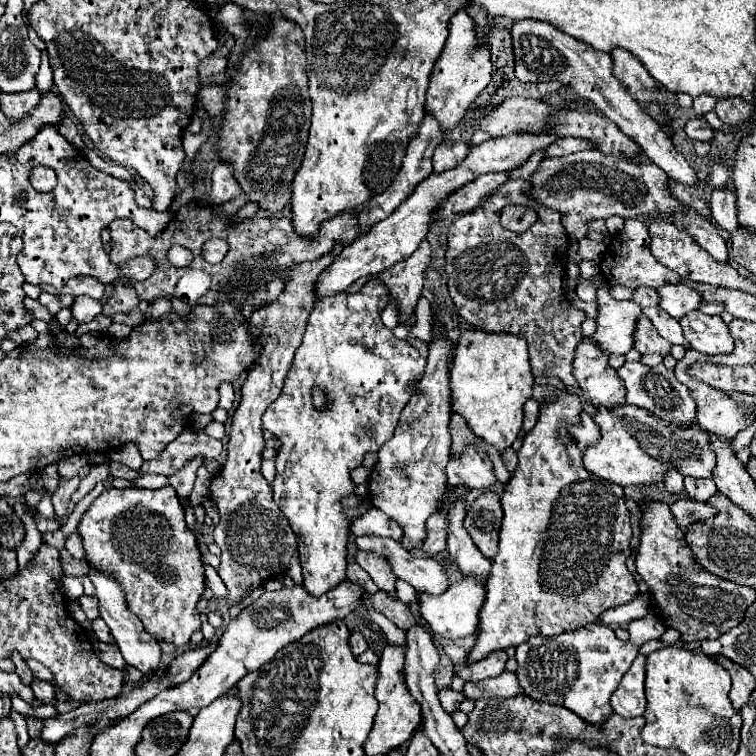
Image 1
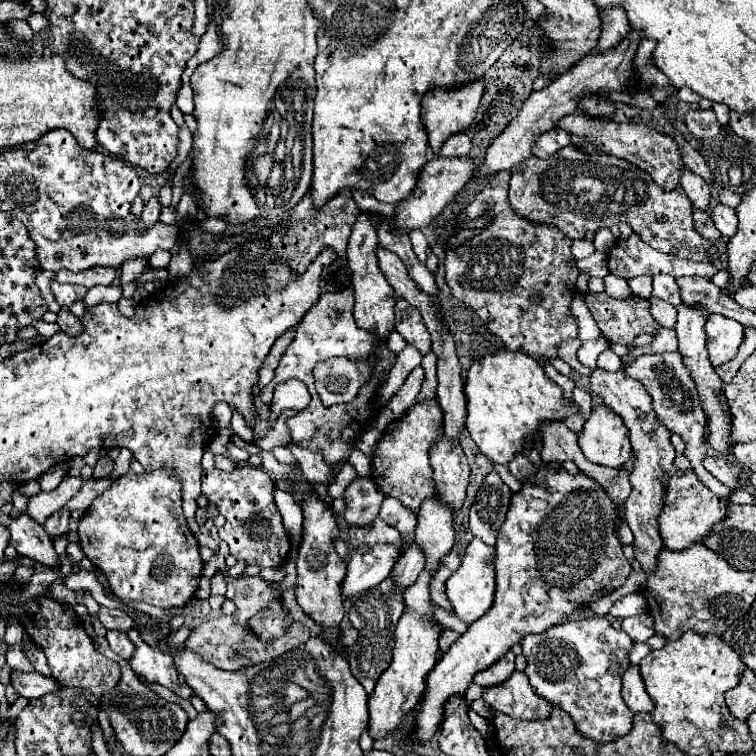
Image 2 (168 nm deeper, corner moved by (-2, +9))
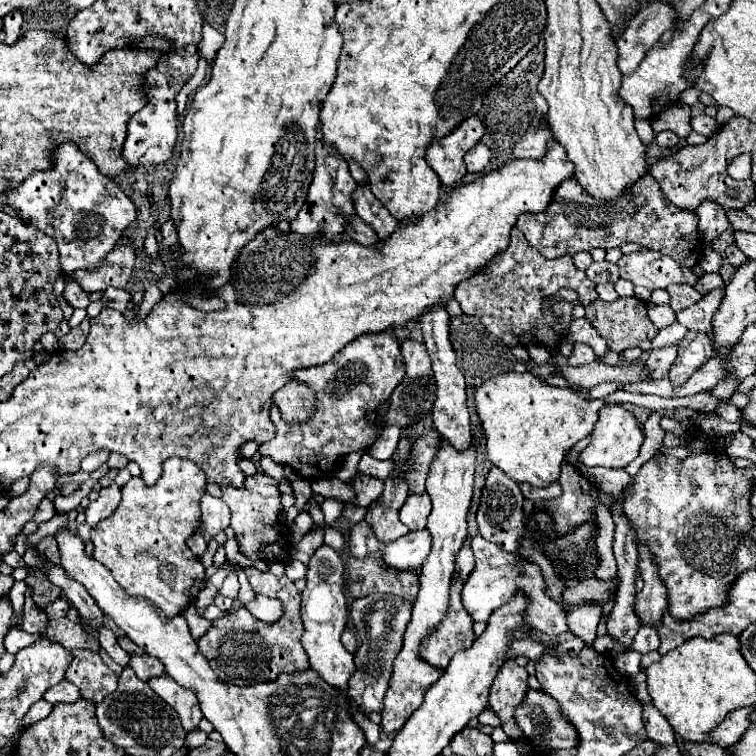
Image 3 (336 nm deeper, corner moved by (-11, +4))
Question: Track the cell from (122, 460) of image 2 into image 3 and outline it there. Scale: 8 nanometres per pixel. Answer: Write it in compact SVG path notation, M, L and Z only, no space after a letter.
M120 486L102 488L102 490L98 492L98 498L92 500L92 502L88 504L88 508L84 510L84 514L86 514L86 524L94 528L100 520L108 518L108 516L116 510L116 506L120 504L120 498L122 498Z

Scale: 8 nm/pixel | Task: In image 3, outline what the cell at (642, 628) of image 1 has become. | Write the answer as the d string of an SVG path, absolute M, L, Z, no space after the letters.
M640 626L634 642L632 642L632 650L636 652L652 652L652 650L658 650L660 646L660 640L658 640L658 632L654 626Z

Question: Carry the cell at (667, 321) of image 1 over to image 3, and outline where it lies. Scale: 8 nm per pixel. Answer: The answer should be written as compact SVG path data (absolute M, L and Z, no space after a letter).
M648 302L648 318L652 320L652 324L656 328L666 328L666 326L670 326L670 324L676 322L676 312L672 310L670 304L656 306L656 304Z

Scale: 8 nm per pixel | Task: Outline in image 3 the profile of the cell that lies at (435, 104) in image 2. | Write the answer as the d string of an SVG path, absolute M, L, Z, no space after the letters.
M478 116L466 118L444 138L432 140L426 150L426 162L438 174L442 186L452 186L466 174L464 154L482 138L484 126Z

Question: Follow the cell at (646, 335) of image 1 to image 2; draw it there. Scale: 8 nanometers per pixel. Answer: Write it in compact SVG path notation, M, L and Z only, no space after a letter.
M587 293L585 303L597 321L601 333L611 343L631 345L639 333L653 335L659 329L659 323L651 317L649 299L627 297L611 299L607 293Z

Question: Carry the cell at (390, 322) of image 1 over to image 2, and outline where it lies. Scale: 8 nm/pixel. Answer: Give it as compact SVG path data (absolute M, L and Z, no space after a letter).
M394 329L389 335L387 345L393 353L398 354L407 346L407 343L405 339L403 339L403 337Z

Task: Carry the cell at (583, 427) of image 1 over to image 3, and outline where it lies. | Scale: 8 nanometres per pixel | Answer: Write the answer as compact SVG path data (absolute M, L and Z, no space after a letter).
M514 228L508 248L496 254L490 262L486 262L486 266L478 270L472 278L460 282L460 286L456 286L454 298L460 302L464 314L478 316L482 324L488 328L488 332L500 338L510 348L518 344L526 346L530 342L536 342L554 351L574 320L572 318L574 304L560 300L550 310L544 310L540 308L540 302L544 296L556 294L560 288L576 290L578 301L583 306L598 299L594 282L588 280L588 276L582 270L576 270L576 266L572 266L572 256L560 256L548 260L528 244L528 240L518 228Z

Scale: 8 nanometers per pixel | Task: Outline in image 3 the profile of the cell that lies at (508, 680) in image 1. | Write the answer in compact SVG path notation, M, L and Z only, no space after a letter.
M528 690L524 702L516 708L516 724L528 738L536 738L542 748L574 748L578 734L560 714L556 702L542 690Z

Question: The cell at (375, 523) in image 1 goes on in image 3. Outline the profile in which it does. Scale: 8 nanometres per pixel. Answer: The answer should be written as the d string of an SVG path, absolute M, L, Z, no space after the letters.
M410 494L400 508L400 522L408 526L408 530L416 532L426 526L428 518L428 494Z

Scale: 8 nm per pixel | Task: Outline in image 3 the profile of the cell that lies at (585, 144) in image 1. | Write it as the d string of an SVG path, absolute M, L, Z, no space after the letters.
M550 128L546 130L532 130L522 136L522 140L514 146L512 156L514 158L530 158L530 160L542 160L548 152L548 144L554 142L554 134Z

